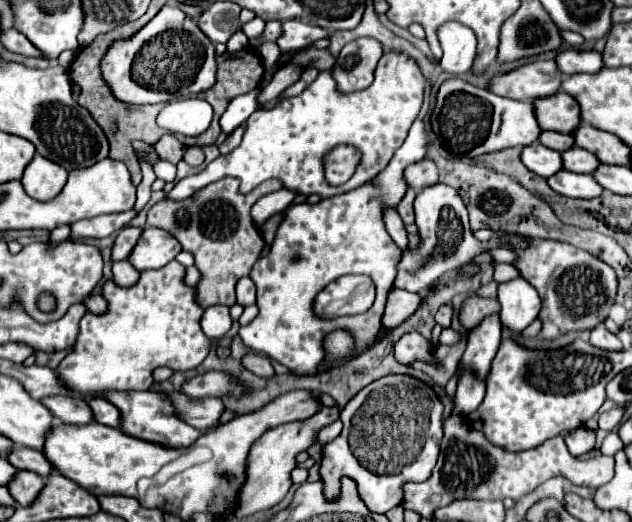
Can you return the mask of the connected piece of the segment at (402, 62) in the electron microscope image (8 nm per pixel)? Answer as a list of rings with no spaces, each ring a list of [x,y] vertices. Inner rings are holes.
[[[388,52],[380,58],[378,68],[374,72],[374,82],[362,90],[362,92],[352,92],[348,96],[338,94],[336,84],[330,76],[330,70],[320,72],[318,78],[300,94],[294,98],[280,98],[276,108],[258,108],[248,120],[246,120],[246,130],[244,130],[244,138],[240,142],[240,146],[236,150],[232,150],[228,156],[218,156],[216,160],[212,160],[202,172],[188,176],[180,182],[176,182],[176,186],[166,194],[170,200],[186,200],[190,196],[194,196],[198,190],[206,188],[212,182],[222,180],[224,176],[228,178],[236,178],[240,180],[240,192],[248,194],[252,192],[256,186],[260,186],[262,182],[270,180],[270,178],[278,178],[286,190],[300,194],[300,196],[310,196],[310,194],[318,194],[322,200],[324,198],[332,198],[338,194],[344,194],[348,190],[354,190],[358,186],[362,186],[364,182],[372,180],[378,172],[382,172],[382,168],[390,162],[390,158],[394,156],[394,152],[402,146],[402,142],[408,136],[408,130],[412,126],[412,122],[416,120],[422,100],[424,100],[424,88],[426,88],[426,78],[420,70],[420,66],[416,64],[416,60],[404,52]],[[338,144],[352,144],[362,152],[362,160],[356,168],[356,174],[342,186],[330,186],[324,180],[324,168],[322,168],[322,158],[326,152],[330,152],[330,148],[338,146]]]

